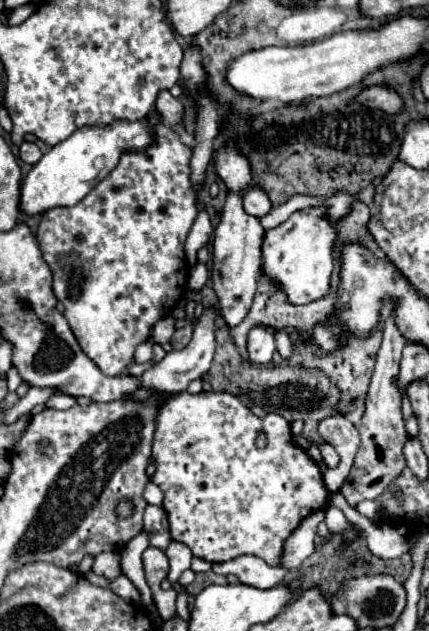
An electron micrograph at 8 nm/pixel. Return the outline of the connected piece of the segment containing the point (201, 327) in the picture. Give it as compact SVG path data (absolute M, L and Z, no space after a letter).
M205 308L203 310L203 316L199 318L199 322L195 326L193 338L187 344L187 348L185 350L179 350L179 352L177 350L171 350L159 364L155 364L153 368L145 370L143 376L141 376L143 386L153 388L155 392L177 394L177 392L183 392L191 380L201 378L209 370L209 364L211 364L213 352L215 352L215 330L217 330L215 328L215 320L217 320L217 308Z

